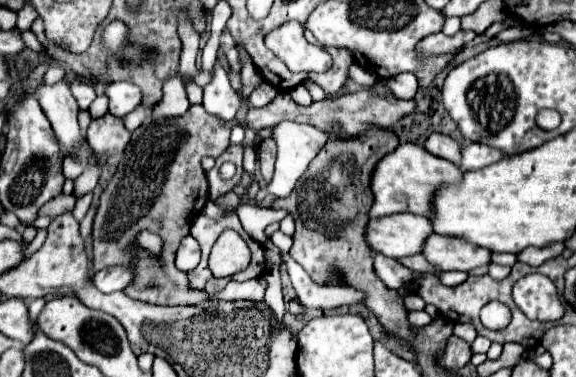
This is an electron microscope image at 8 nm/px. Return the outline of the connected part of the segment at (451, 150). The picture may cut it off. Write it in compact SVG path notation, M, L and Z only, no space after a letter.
M432 132L432 134L426 138L424 148L430 150L434 156L452 160L454 164L458 164L458 160L460 160L460 146L458 146L458 142L452 140L450 136L440 134L440 132Z

